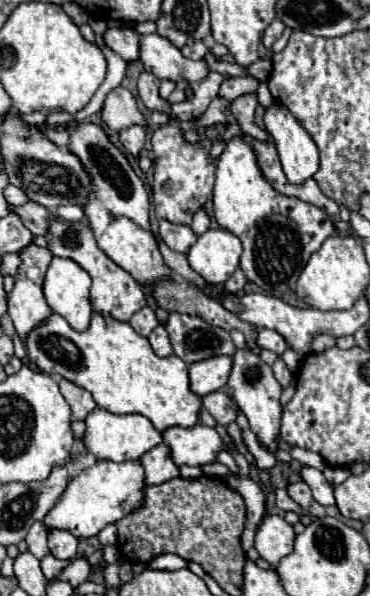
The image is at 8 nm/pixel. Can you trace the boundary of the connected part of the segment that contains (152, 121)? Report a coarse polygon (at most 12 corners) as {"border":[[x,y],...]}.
{"border":[[124,87],[108,93],[102,119],[114,131],[132,125],[166,125],[170,117],[138,111],[134,95]]}

